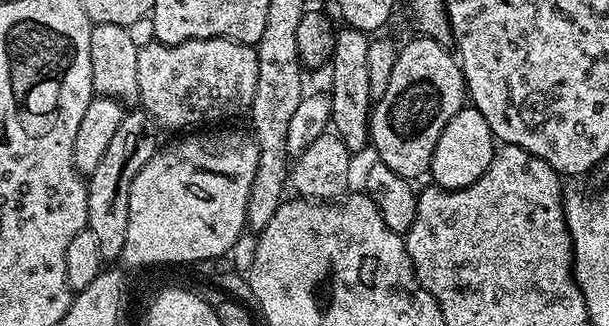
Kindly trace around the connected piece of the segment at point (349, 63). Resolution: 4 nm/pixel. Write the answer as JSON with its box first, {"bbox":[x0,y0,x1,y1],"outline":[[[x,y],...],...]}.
{"bbox":[327,27,371,155],"outline":[[[341,27],[336,30],[333,39],[331,64],[333,70],[329,73],[329,86],[327,92],[331,99],[331,122],[332,132],[349,149],[350,154],[357,155],[361,148],[370,144],[369,119],[371,116],[371,78],[367,72],[367,47],[371,40],[370,34]]]}

